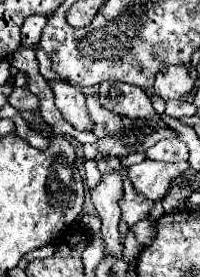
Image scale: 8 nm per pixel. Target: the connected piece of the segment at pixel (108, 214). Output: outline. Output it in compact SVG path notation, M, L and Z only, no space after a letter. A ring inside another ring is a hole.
M124 165L118 169L112 169L110 173L102 173L102 179L96 187L90 189L92 203L102 219L102 229L100 235L106 243L106 255L122 255L122 245L120 245L120 233L118 233L118 223L120 223L120 205L118 199L122 199L122 171L126 171Z

